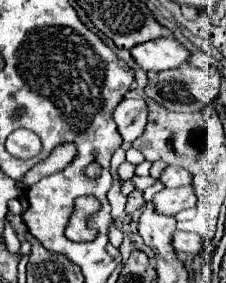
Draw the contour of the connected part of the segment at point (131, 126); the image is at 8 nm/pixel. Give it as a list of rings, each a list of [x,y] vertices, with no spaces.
[[[124,96],[114,110],[114,120],[118,124],[118,132],[126,142],[134,142],[146,126],[148,108],[140,96]]]

